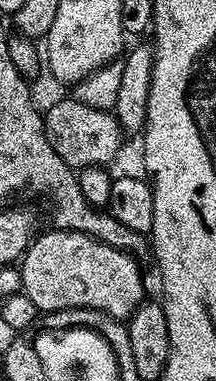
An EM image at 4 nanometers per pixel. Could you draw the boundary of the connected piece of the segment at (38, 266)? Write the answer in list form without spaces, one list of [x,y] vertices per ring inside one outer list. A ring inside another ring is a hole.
[[[54,229],[49,230],[42,236],[39,234],[20,259],[22,291],[32,301],[32,305],[36,305],[42,313],[75,311],[82,307],[86,311],[102,311],[119,321],[128,320],[147,298],[146,287],[142,284],[142,271],[138,268],[139,260],[130,252],[104,245],[90,235],[75,231],[59,233]]]

